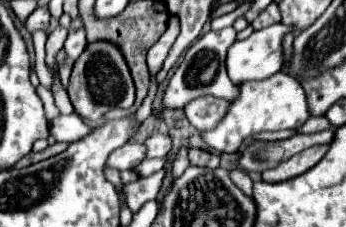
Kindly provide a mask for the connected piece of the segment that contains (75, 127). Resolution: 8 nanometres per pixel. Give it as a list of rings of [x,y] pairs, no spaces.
[[[69,114],[69,116],[59,116],[51,122],[51,136],[57,142],[77,142],[79,138],[87,136],[91,132],[91,128],[77,116],[77,114]]]

